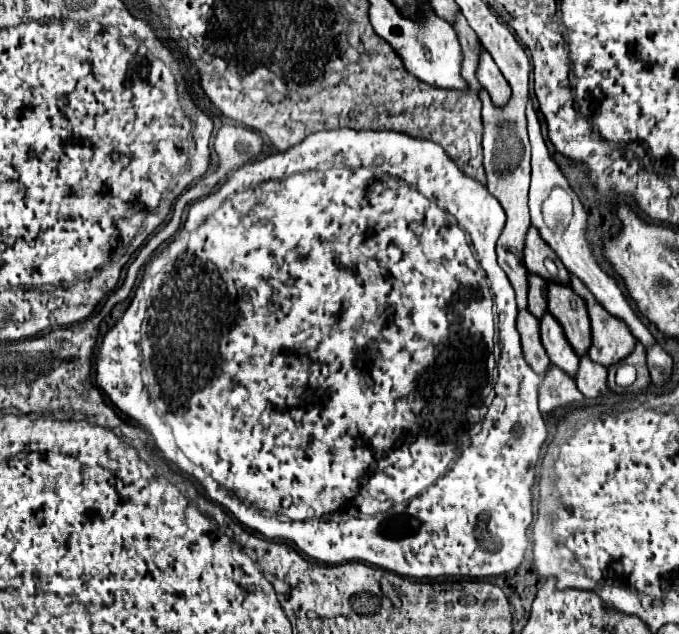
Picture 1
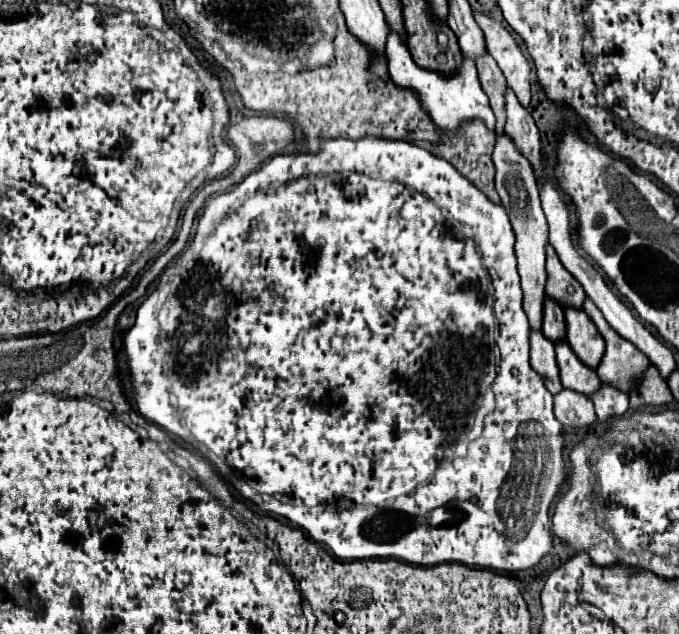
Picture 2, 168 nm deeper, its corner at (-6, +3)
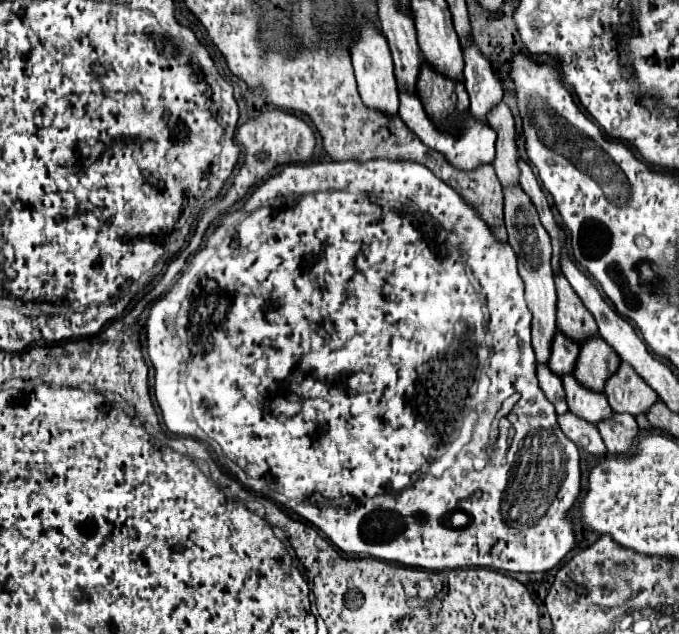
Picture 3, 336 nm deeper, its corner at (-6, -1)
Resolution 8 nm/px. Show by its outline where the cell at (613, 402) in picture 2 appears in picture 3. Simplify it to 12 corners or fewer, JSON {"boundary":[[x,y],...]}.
{"boundary":[[613,413],[597,429],[609,453],[625,453],[639,427]]}

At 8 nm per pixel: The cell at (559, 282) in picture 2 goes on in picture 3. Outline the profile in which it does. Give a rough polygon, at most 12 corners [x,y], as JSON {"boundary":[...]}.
{"boundary":[[555,273],[557,327],[573,341],[597,333],[593,315]]}

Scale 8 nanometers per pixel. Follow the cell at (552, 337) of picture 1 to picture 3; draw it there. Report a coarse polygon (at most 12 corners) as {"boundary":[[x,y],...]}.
{"boundary":[[563,375],[567,405],[575,415],[597,423],[613,411],[603,393],[585,389]]}

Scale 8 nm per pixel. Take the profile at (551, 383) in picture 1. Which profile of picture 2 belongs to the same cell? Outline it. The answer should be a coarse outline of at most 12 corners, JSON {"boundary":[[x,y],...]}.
{"boundary":[[569,389],[555,395],[555,417],[567,427],[593,429],[591,399]]}

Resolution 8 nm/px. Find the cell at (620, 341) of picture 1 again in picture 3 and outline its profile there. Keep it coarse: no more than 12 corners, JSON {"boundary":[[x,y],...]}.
{"boundary":[[625,361],[605,381],[615,413],[647,413],[657,393]]}

